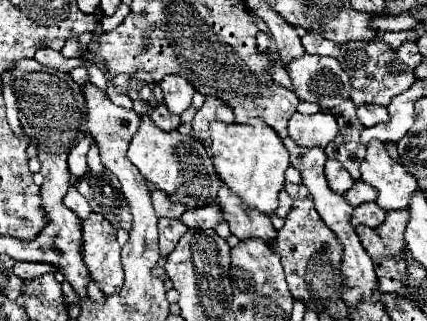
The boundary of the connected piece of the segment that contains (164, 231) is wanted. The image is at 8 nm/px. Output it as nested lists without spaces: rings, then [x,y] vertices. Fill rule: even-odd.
[[[159,219],[159,253],[169,255],[183,233],[187,233],[187,227],[179,219]]]

